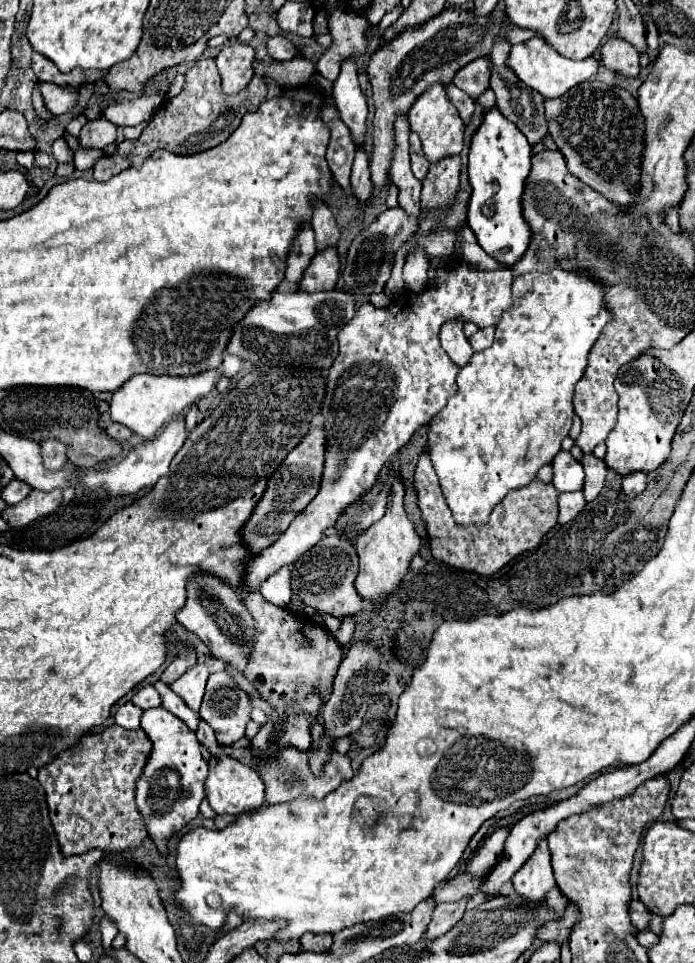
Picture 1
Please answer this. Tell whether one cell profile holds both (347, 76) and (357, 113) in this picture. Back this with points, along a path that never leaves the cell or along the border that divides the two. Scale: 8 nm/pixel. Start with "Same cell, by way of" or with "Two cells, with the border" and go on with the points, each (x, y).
Same cell, by way of (352, 99)

